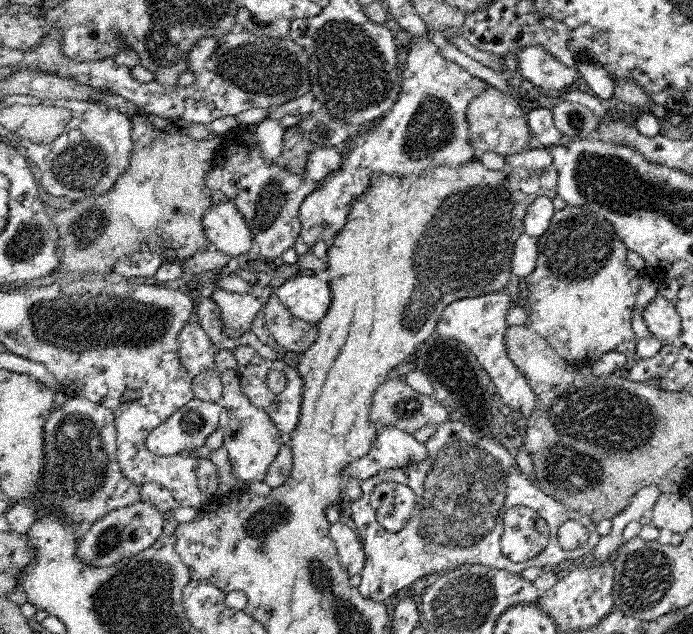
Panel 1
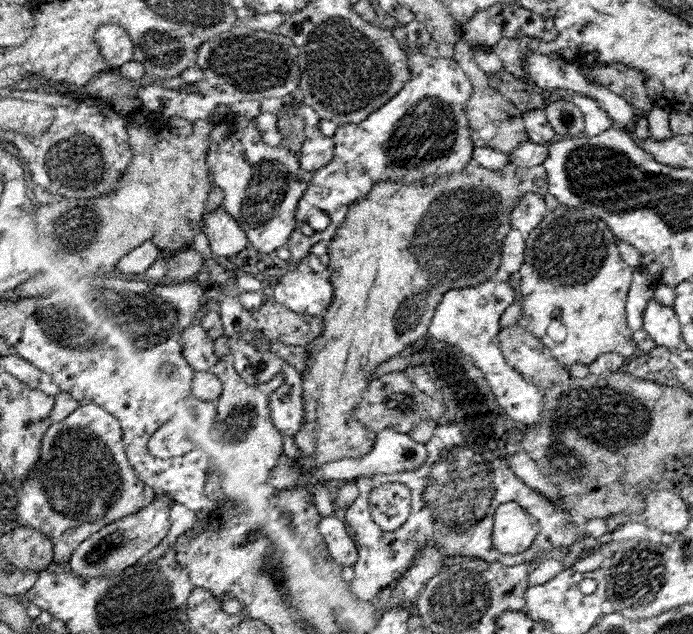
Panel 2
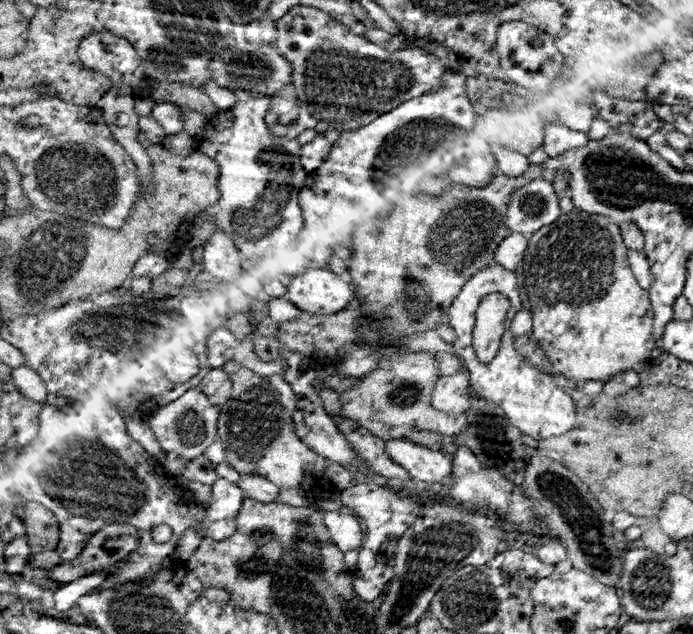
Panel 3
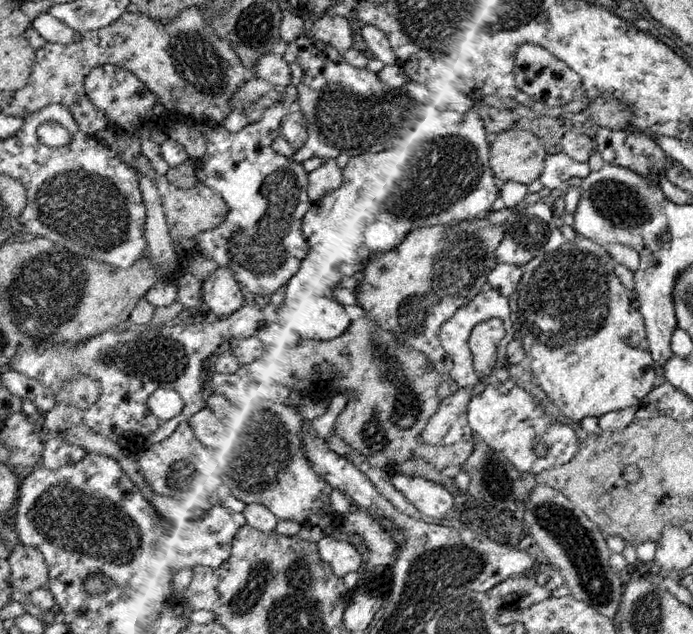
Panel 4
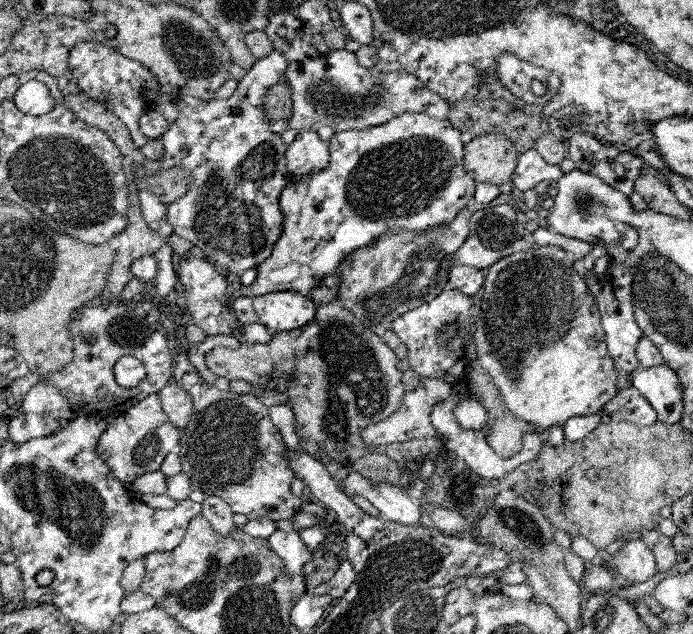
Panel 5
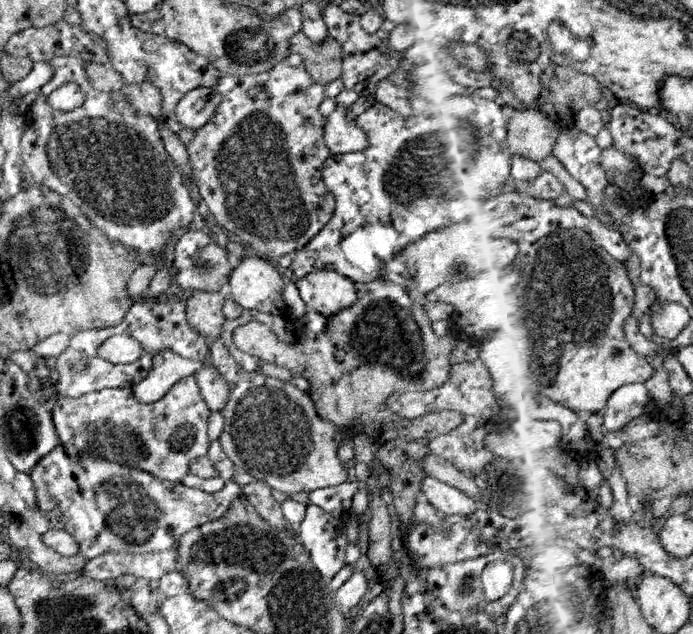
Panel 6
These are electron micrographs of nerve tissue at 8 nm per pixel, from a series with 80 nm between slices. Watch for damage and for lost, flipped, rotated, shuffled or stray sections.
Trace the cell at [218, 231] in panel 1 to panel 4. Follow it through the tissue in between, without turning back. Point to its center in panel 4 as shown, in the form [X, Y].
[223, 296]

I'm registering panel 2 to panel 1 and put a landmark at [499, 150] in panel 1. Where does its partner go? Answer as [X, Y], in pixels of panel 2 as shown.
[494, 146]

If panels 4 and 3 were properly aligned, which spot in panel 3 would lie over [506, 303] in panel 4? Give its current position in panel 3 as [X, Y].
[509, 276]

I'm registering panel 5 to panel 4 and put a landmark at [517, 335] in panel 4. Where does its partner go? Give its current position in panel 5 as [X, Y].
[480, 333]

